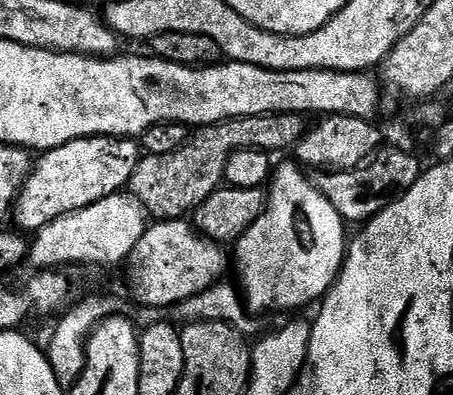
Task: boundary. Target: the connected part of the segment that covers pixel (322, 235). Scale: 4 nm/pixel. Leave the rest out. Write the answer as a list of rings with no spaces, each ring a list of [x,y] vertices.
[[[297,163],[282,164],[273,169],[272,179],[268,184],[268,206],[256,222],[249,226],[247,232],[233,245],[232,260],[238,263],[238,280],[240,295],[251,313],[294,312],[297,308],[306,308],[310,303],[321,301],[330,287],[338,279],[342,263],[346,261],[348,251],[347,221],[328,202],[317,183],[309,180]]]

